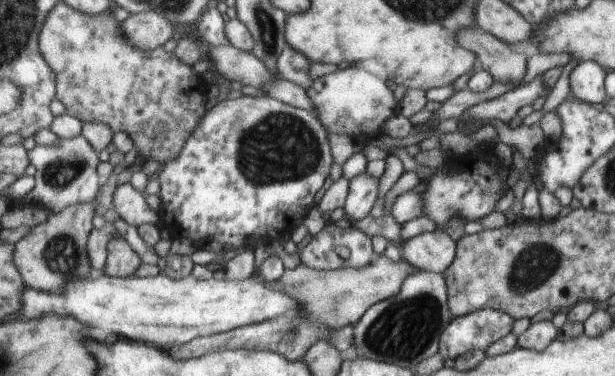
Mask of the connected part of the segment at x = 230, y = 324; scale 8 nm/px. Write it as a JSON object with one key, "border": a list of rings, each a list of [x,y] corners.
{"border":[[[93,272],[88,278],[70,280],[62,294],[42,292],[25,286],[22,292],[22,309],[16,317],[22,320],[42,318],[46,314],[76,316],[88,330],[96,330],[96,338],[104,332],[146,342],[154,346],[186,344],[197,336],[212,336],[246,325],[264,322],[282,316],[299,314],[300,302],[288,294],[272,290],[261,278],[246,280],[198,280],[194,275],[172,280],[164,272],[152,277],[114,277]]]}

